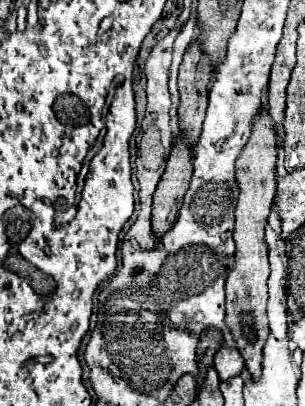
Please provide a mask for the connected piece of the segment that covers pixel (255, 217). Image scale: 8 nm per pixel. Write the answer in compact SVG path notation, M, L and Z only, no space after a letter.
M261 112L257 122L253 124L253 134L237 158L237 182L239 182L239 198L235 208L235 266L227 276L225 292L227 292L227 314L225 324L231 330L231 336L237 344L237 350L245 358L245 370L251 378L261 376L261 350L269 336L269 320L267 320L267 278L269 278L269 260L267 260L267 244L265 244L265 224L271 210L271 202L275 196L275 162L277 162L277 138L273 132L273 122L269 114Z

